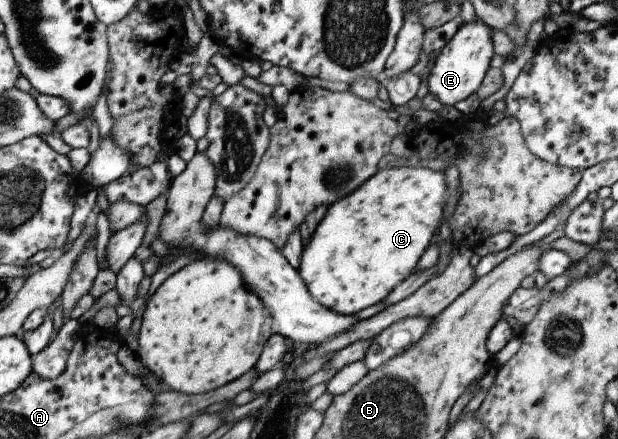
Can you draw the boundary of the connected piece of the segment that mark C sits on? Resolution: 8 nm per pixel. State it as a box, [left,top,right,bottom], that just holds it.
[298,166,446,315]

